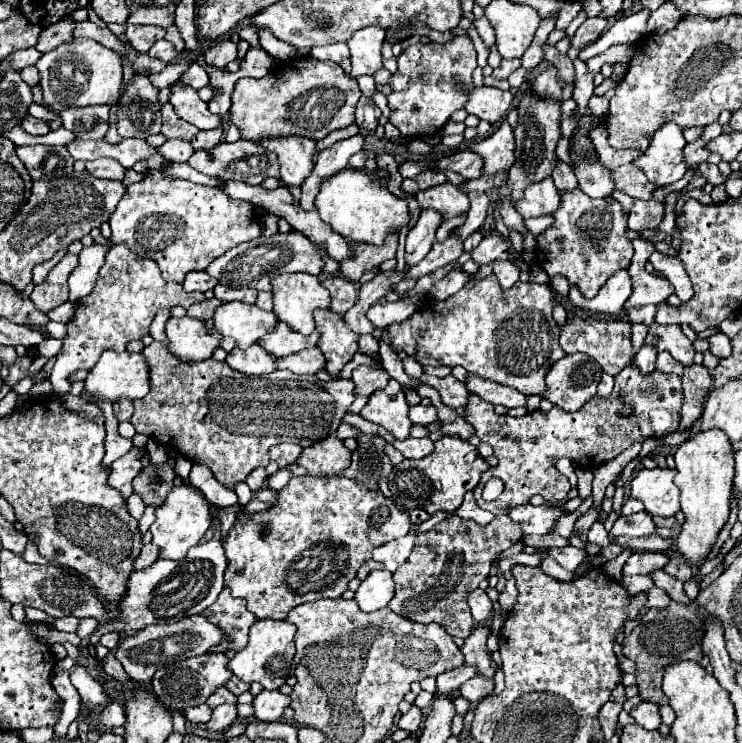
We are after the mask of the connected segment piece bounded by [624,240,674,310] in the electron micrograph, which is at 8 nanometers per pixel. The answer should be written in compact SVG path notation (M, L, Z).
M632 240L634 244L634 258L630 264L630 276L634 280L634 292L626 300L624 308L634 308L642 304L660 304L666 302L668 296L674 292L674 286L666 278L658 278L644 270L644 264L648 262L650 254L654 252L654 246L644 240Z

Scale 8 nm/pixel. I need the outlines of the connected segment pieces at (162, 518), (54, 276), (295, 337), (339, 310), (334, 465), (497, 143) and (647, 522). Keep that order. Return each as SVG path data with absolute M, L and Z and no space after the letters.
M182 482L180 486L174 486L172 492L166 496L164 504L156 508L156 522L150 526L152 542L160 546L160 558L170 560L184 560L186 552L200 542L204 532L210 528L210 504L204 500L198 488L194 488L188 482Z
M66 254L46 276L42 284L34 288L30 300L36 304L38 310L50 312L52 308L64 304L68 300L68 276L78 266L78 254Z
M280 322L276 332L264 336L260 340L260 344L274 356L288 356L288 354L302 352L302 350L306 350L310 346L316 346L318 338L320 338L318 330L314 330L310 336L304 336L304 334L298 334L292 328L288 328L288 324Z
M330 276L322 282L322 286L326 286L326 290L332 296L330 302L330 310L336 314L346 314L358 300L358 290L350 280L344 280L340 276Z
M330 434L328 438L304 448L298 458L298 466L304 466L312 476L338 476L340 470L348 468L352 452L344 446L344 442Z
M502 120L498 130L484 140L472 142L470 148L484 158L484 174L494 174L500 170L508 170L514 164L514 130Z
M638 512L632 516L620 516L612 526L612 536L648 536L654 534L656 526L648 512Z

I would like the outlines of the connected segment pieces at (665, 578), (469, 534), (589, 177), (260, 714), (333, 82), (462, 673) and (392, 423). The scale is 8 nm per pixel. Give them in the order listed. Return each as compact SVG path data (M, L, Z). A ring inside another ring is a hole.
M664 570L650 572L648 576L652 578L654 586L662 588L662 590L670 596L670 600L674 600L674 602L678 602L678 604L690 604L690 602L692 602L692 600L684 594L684 590L682 590L682 582L680 582L678 578L674 578L674 576L666 574Z
M450 516L436 524L432 530L418 534L414 550L406 564L394 572L396 594L388 608L412 622L440 624L450 636L468 638L474 620L468 608L468 592L474 590L490 574L492 562L522 538L520 526L510 516L496 516L488 526L464 522Z
M570 160L578 186L590 198L606 198L614 190L612 172L598 160L596 164L588 164L588 160Z
M262 690L254 702L254 716L256 720L260 722L276 722L282 718L284 714L284 708L290 706L290 696L284 696L282 692L274 690L274 692L268 692L268 690Z
M302 56L282 64L282 70L274 70L260 80L240 78L232 94L230 120L246 140L260 140L264 136L304 136L320 140L354 122L354 106L360 96L358 82L340 64Z
M458 666L452 672L444 672L436 678L436 688L444 694L456 694L460 684L464 684L466 680L470 680L472 676L476 676L476 668L468 668L468 666Z
M390 380L384 390L372 394L372 400L362 408L360 416L368 422L384 426L394 434L396 440L404 440L410 434L412 422L408 418L408 404L402 392L402 386L396 380Z

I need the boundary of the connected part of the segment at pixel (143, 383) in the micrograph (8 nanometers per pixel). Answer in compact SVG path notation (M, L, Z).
M104 350L98 364L88 372L84 390L102 400L144 398L150 392L150 368L142 354Z

